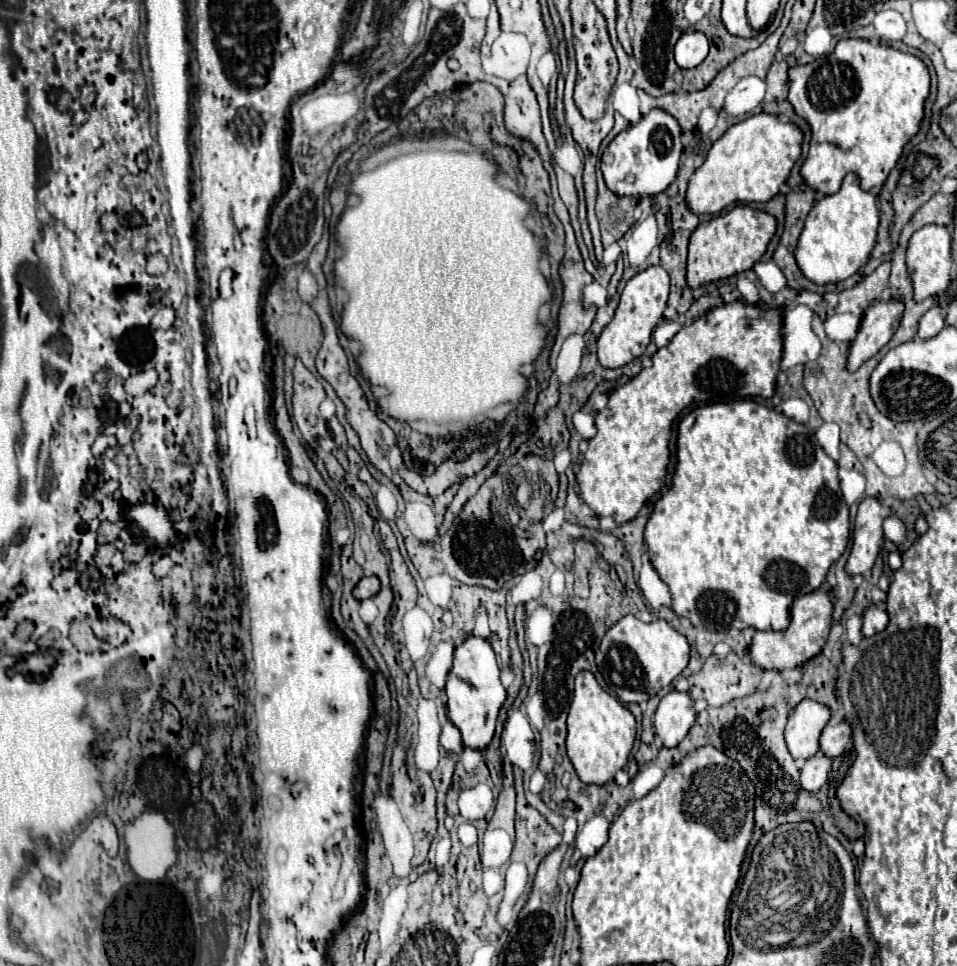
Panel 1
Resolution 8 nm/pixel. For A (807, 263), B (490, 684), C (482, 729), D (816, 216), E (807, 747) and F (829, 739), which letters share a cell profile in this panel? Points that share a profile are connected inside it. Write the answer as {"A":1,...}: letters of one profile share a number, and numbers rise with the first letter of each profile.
{"A":1,"B":2,"C":2,"D":1,"E":3,"F":4}

